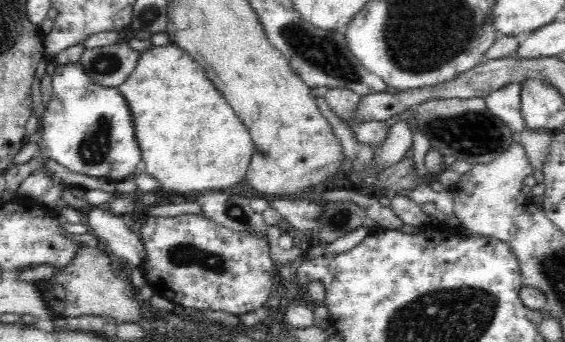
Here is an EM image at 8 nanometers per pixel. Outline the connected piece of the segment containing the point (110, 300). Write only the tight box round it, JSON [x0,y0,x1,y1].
[35,246,145,325]

